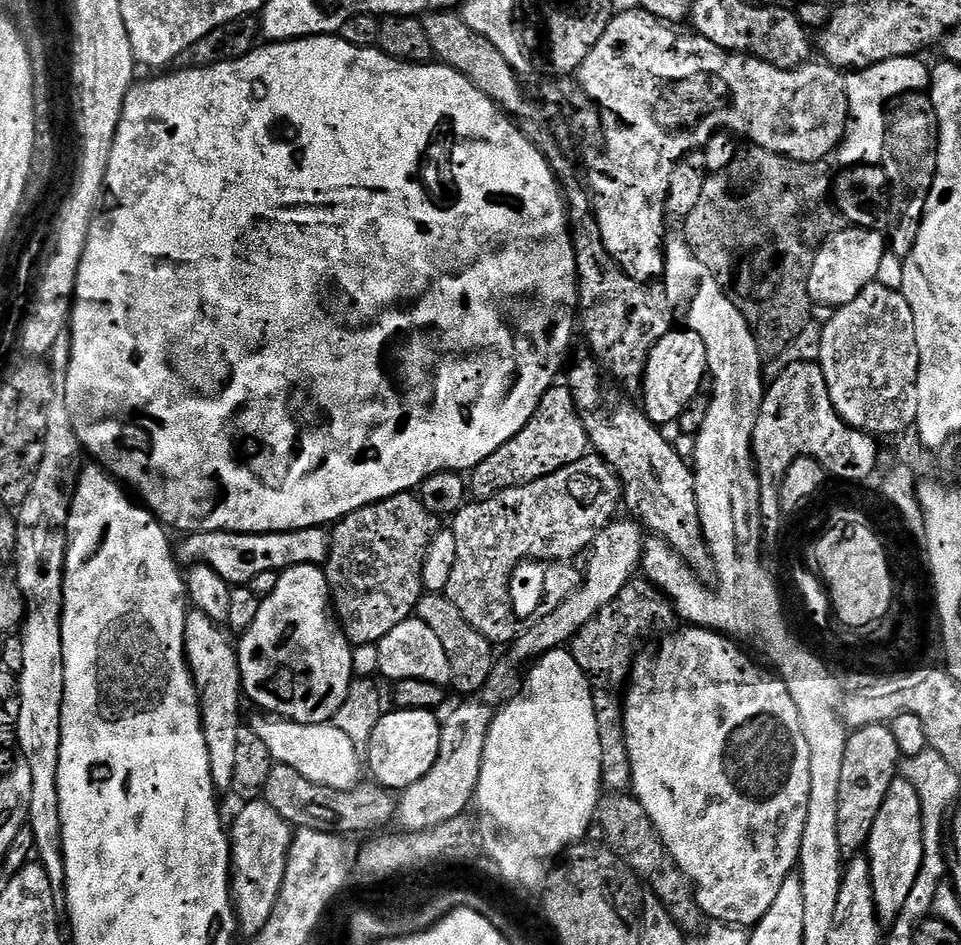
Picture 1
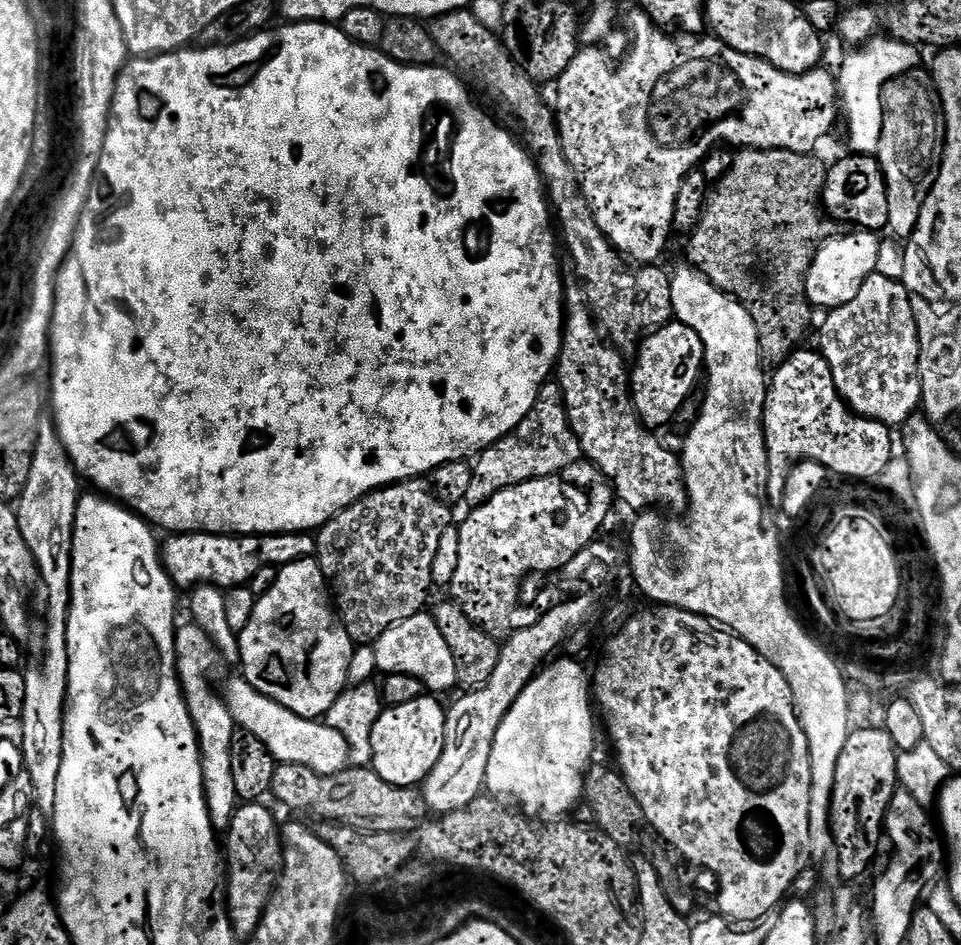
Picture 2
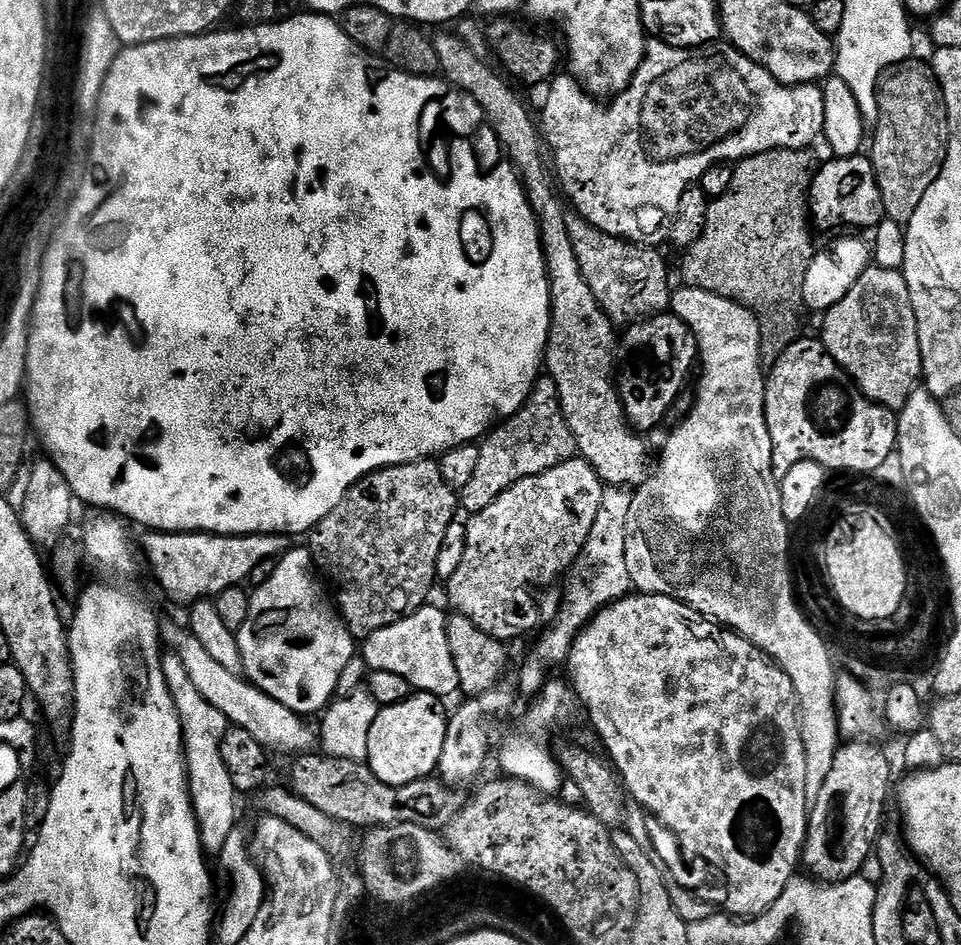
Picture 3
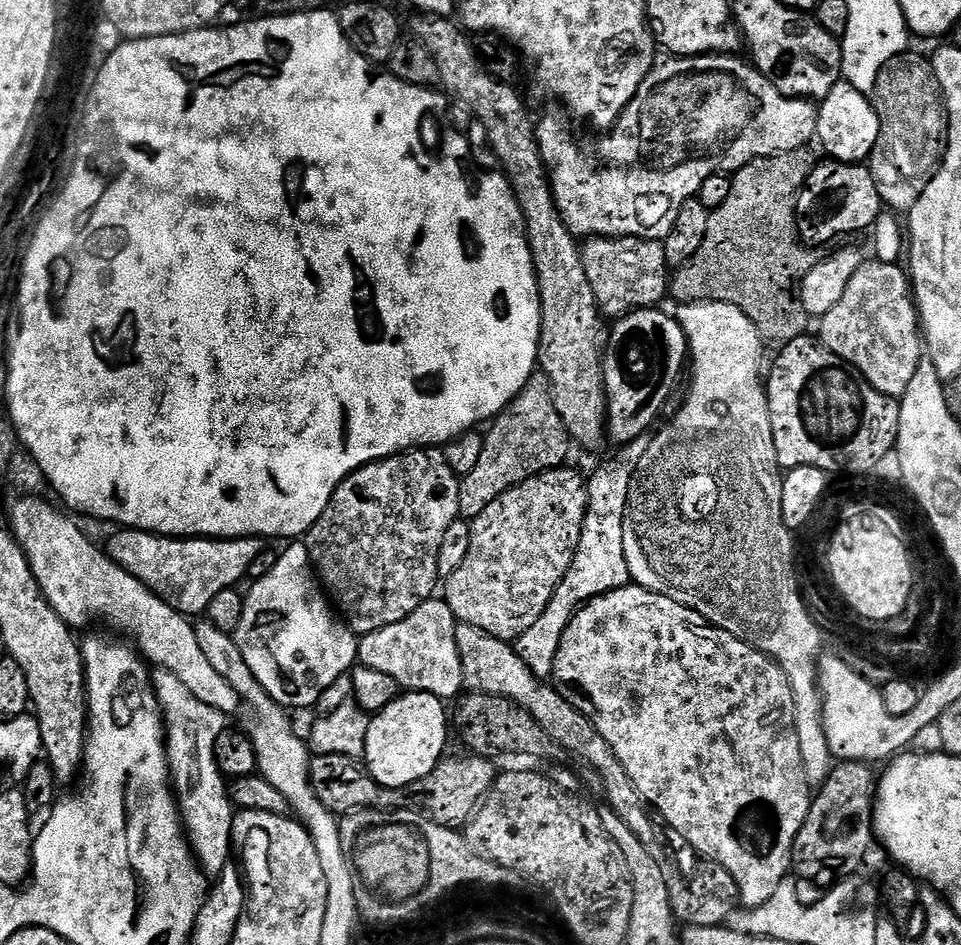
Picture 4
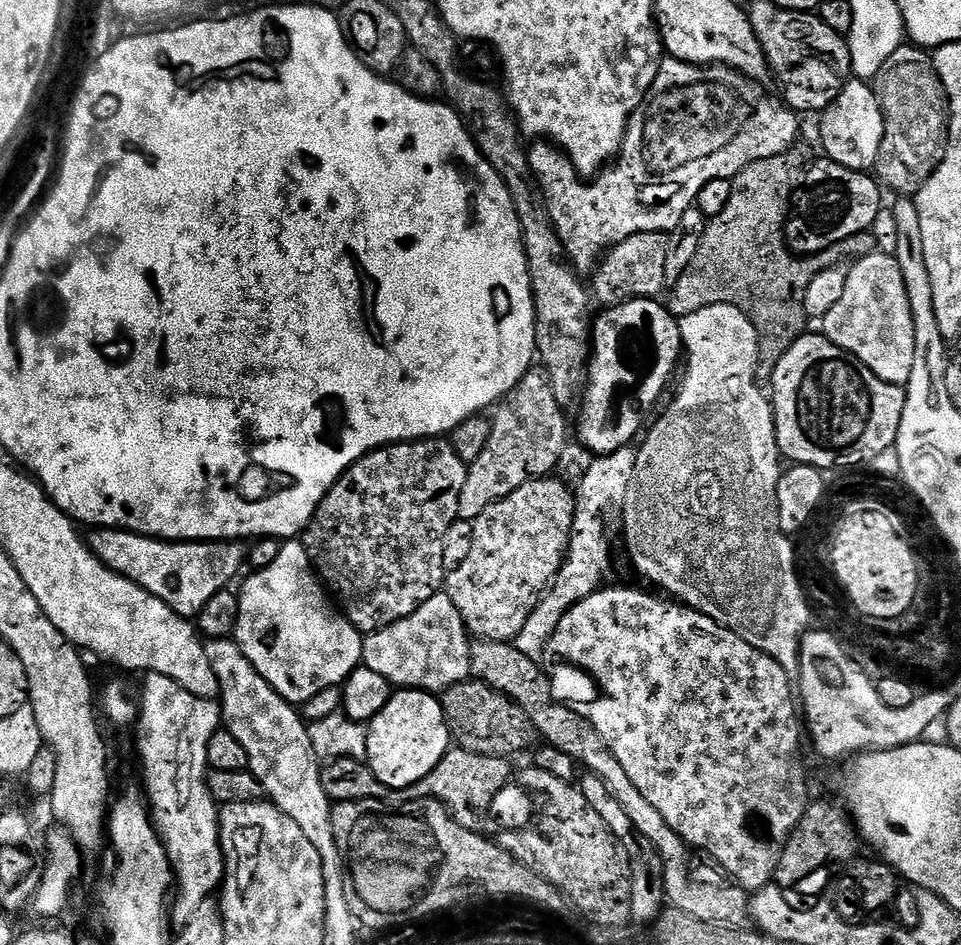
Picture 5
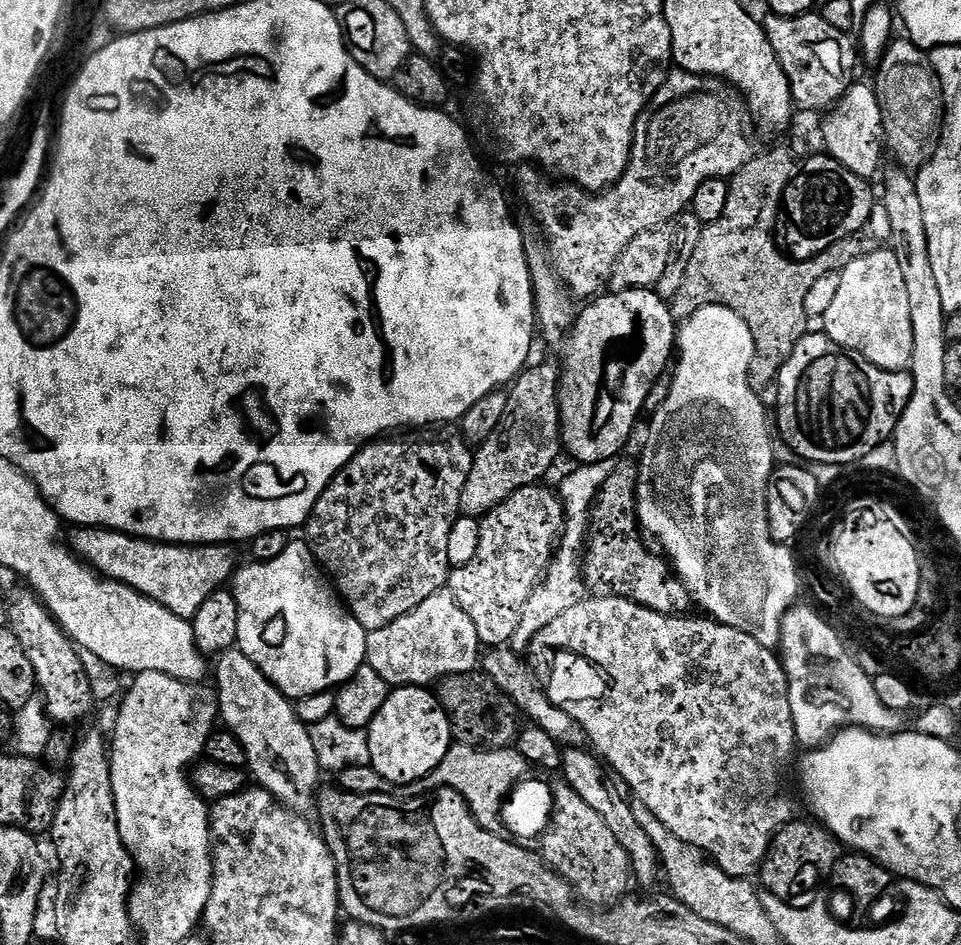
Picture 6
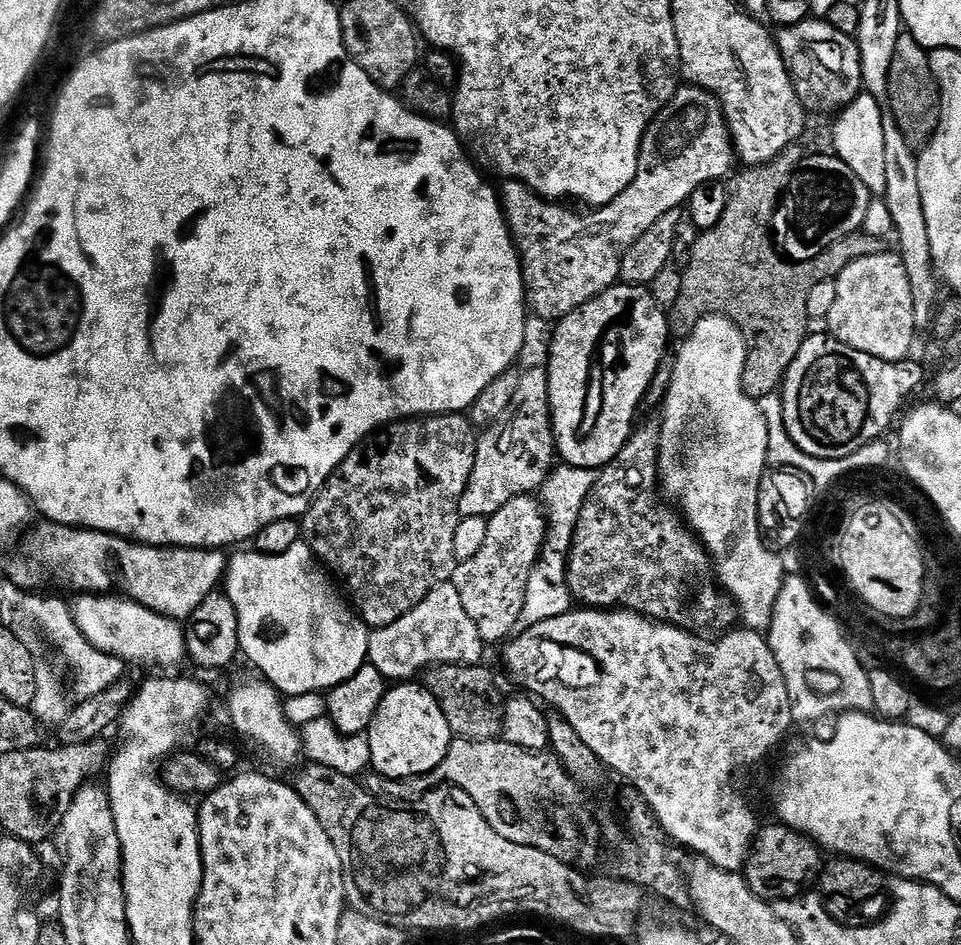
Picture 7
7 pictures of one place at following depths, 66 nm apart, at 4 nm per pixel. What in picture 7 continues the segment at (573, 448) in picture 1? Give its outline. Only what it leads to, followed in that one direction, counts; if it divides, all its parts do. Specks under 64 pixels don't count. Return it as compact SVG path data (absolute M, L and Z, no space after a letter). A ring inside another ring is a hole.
M547 367L523 369L520 372L518 391L514 394L510 406L488 428L483 429L482 435L476 442L476 457L474 470L466 482L466 490L460 499L461 517L466 516L493 516L506 502L519 496L527 496L544 487L544 479L554 467L554 457L557 455L556 443L552 437L552 411L550 410L550 382L548 381Z

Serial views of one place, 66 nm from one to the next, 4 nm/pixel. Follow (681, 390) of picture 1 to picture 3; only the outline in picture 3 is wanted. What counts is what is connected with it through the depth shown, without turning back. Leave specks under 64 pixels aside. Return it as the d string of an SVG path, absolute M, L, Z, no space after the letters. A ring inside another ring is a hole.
M661 314L651 318L641 319L631 325L623 333L619 341L618 360L622 367L618 372L618 387L620 390L620 401L624 407L624 415L628 417L628 423L640 434L648 434L651 428L660 428L664 423L664 416L670 410L670 402L678 398L682 386L689 379L688 371L692 364L697 363L698 349L696 346L696 336L682 321L674 314Z

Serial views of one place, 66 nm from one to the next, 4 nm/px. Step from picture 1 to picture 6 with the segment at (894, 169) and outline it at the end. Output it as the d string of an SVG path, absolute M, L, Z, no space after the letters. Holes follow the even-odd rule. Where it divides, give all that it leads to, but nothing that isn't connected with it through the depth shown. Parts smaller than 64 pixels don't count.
M907 38L893 39L875 69L874 89L881 107L884 142L897 165L919 170L938 150L944 129L944 91L931 55Z

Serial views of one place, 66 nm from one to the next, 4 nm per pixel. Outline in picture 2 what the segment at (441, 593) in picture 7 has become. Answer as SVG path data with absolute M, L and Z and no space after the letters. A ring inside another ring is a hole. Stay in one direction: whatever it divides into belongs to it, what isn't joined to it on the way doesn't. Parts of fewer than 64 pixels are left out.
M431 614L406 618L406 622L394 625L386 630L386 634L379 636L374 641L374 647L377 669L381 673L410 674L418 678L418 682L422 682L432 694L441 694L457 687L454 654L450 654L450 646L446 646L446 638L442 638L442 630L438 630L438 622Z

